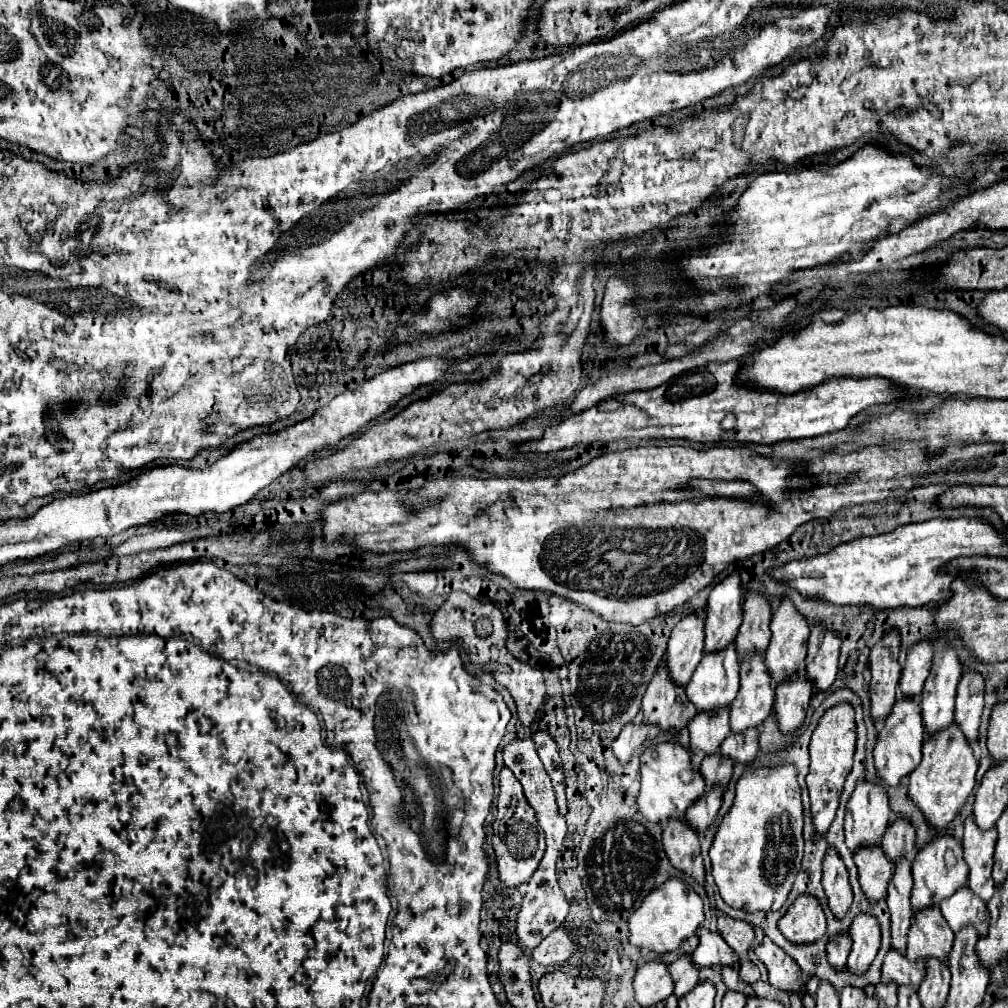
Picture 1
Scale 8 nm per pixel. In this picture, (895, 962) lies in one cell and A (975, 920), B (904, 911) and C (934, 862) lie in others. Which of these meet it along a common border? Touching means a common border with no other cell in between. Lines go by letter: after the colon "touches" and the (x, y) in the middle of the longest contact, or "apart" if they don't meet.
A: apart
B: touches (897, 951)
C: apart

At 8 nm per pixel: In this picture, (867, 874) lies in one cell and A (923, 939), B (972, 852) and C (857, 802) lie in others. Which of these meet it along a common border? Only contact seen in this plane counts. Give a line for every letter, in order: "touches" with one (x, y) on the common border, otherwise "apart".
A: apart
B: apart
C: touches (865, 848)

